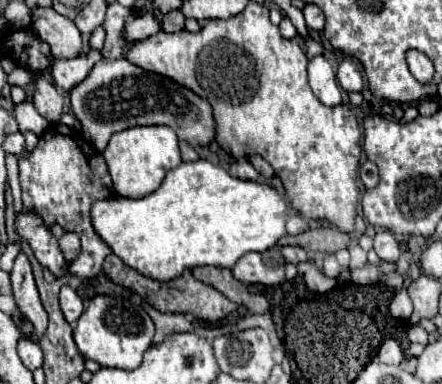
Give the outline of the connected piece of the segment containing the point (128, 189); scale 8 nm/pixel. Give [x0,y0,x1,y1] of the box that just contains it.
[102,125,182,199]

